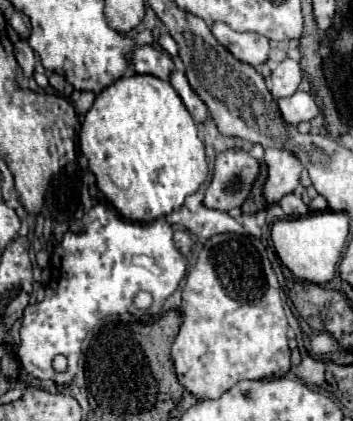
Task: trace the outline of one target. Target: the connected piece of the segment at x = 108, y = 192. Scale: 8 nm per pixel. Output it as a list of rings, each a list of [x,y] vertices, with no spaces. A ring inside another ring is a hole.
[[[154,75],[120,77],[96,97],[80,129],[80,151],[88,157],[98,189],[112,201],[118,213],[130,221],[152,221],[184,205],[184,199],[206,181],[208,163],[198,129],[182,99],[168,81]]]

